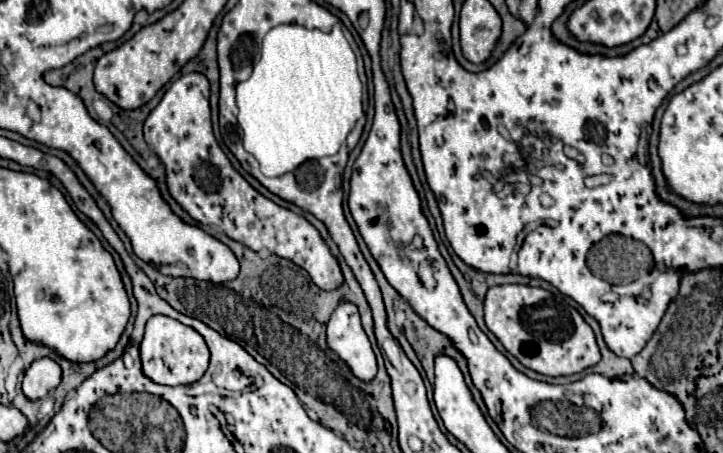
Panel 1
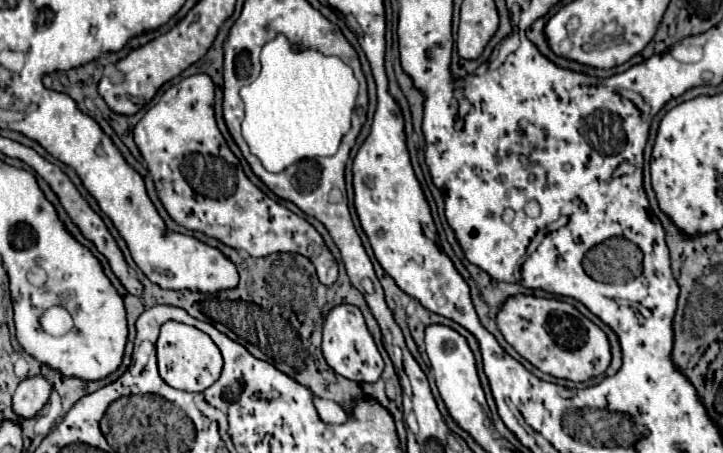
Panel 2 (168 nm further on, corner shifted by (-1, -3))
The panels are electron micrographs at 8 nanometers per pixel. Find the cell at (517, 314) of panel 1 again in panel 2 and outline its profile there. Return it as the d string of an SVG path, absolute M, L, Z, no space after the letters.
M533 295L507 297L497 313L497 327L505 341L533 367L553 377L569 381L587 381L601 375L611 361L607 335L591 323L573 305L557 299L543 299Z

